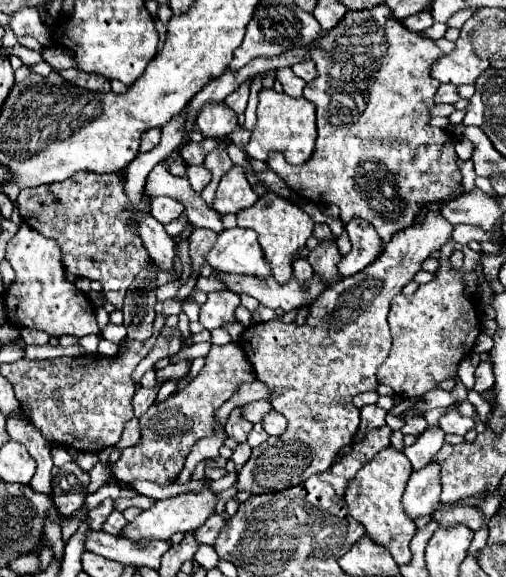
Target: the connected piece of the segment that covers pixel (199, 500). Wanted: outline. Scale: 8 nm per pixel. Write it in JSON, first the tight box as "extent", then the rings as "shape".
{"extent":[122,483,216,545],"shape":[[[208,483],[204,485],[204,489],[200,493],[180,493],[172,499],[160,499],[154,507],[142,511],[132,523],[128,523],[122,529],[122,537],[130,539],[136,545],[142,545],[146,541],[170,541],[170,537],[174,533],[186,533],[192,529],[198,529],[200,525],[204,525],[204,521],[212,515],[214,511],[214,503],[216,503],[216,495],[210,491]]]}

